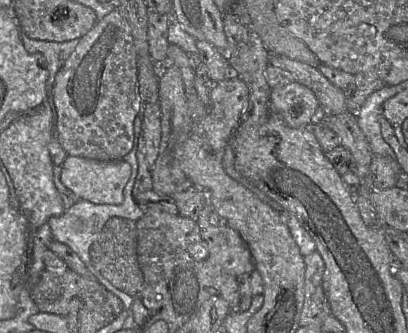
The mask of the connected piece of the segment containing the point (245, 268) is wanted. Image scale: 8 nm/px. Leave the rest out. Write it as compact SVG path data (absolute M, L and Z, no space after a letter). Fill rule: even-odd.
M208 201L196 221L200 235L207 244L207 260L235 277L245 273L251 274L255 267L248 245L240 234L228 225L211 225L209 216L212 212L213 207Z

